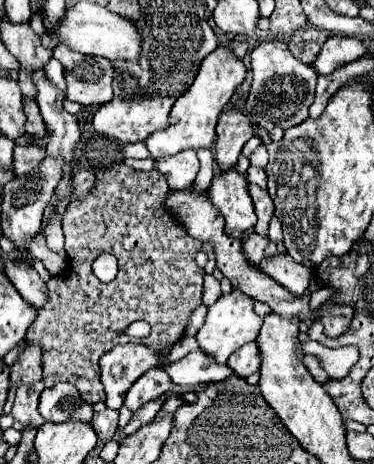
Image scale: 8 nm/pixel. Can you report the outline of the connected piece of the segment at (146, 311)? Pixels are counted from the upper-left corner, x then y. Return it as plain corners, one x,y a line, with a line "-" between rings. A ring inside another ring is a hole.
116,164
98,170
96,190
70,202
62,222
70,264
46,284
48,302
26,332
26,340
38,342
44,350
46,388
68,382
78,388
86,404
104,402
106,392
100,384
98,360
116,344
132,342
124,334
128,324
134,320
150,322
150,336
134,340
150,348
160,350
180,338
184,314
202,302
206,272
194,262
202,242
188,236
170,214
166,198
168,184
156,168
144,172
-
102,252
118,258
118,276
110,284
98,282
90,268

